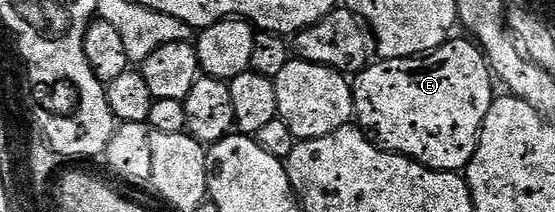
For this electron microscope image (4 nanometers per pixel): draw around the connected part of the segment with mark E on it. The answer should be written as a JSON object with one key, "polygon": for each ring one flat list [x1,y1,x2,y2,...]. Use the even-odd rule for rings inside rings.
{"polygon":[[449,38,448,42,427,55,412,59,380,59,369,62,352,83,352,105,357,124,379,146,406,155,435,171,463,172,476,152,480,130,486,121,494,92,494,76,483,51,471,38]]}

